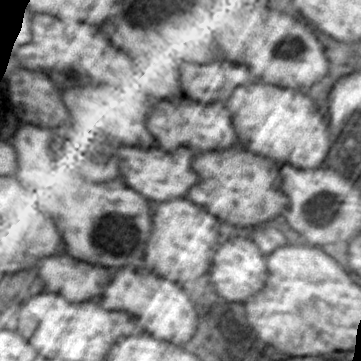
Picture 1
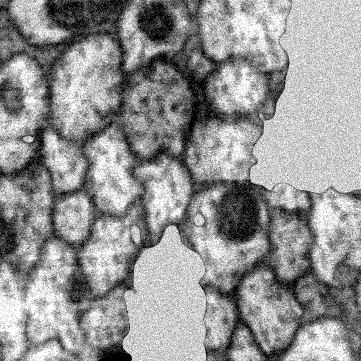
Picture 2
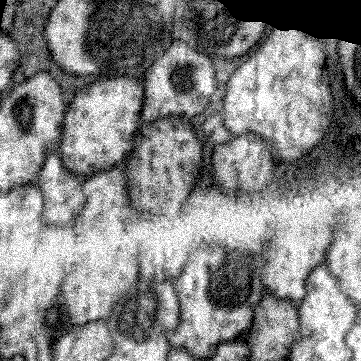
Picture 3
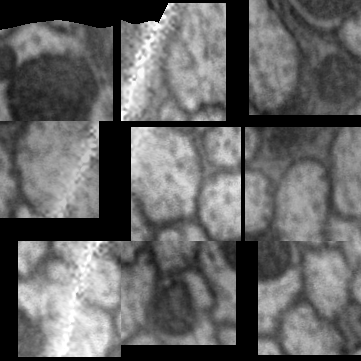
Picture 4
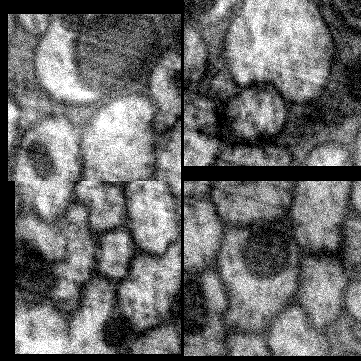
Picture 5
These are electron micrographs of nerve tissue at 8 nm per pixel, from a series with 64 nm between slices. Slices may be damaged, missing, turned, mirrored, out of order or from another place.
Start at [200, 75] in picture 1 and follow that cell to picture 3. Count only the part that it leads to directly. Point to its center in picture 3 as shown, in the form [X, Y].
[62, 190]

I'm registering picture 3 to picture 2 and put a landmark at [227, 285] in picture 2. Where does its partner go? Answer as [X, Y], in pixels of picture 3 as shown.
[201, 348]

